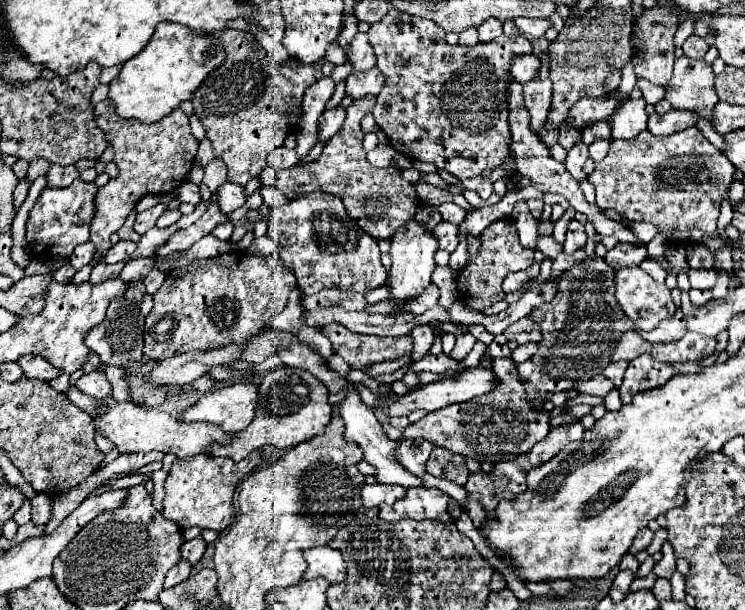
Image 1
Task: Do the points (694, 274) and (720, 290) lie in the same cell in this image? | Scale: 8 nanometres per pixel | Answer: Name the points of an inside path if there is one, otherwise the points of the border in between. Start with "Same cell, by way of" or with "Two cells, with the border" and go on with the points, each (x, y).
Two cells, with the border (711, 290), (716, 284), (718, 278), (715, 269)

